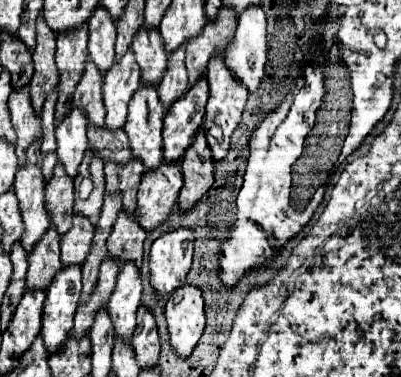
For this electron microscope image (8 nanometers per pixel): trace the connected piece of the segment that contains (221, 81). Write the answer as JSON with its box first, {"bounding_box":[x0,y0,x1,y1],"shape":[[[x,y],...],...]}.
{"bounding_box":[204,54,248,160],"shape":[[[214,54],[208,62],[208,70],[206,70],[206,76],[208,76],[208,84],[210,84],[210,98],[208,98],[208,104],[206,104],[206,116],[204,116],[204,128],[210,130],[212,126],[218,126],[222,130],[222,138],[214,138],[206,132],[206,138],[208,138],[208,146],[212,150],[212,158],[214,160],[220,160],[226,156],[228,152],[228,146],[230,146],[230,136],[234,132],[234,128],[238,126],[240,122],[240,116],[242,116],[242,110],[244,110],[244,102],[246,102],[246,96],[248,96],[248,90],[244,88],[244,84],[240,84],[240,80],[236,80],[230,72],[230,68],[224,64],[224,58],[220,54]]]}

